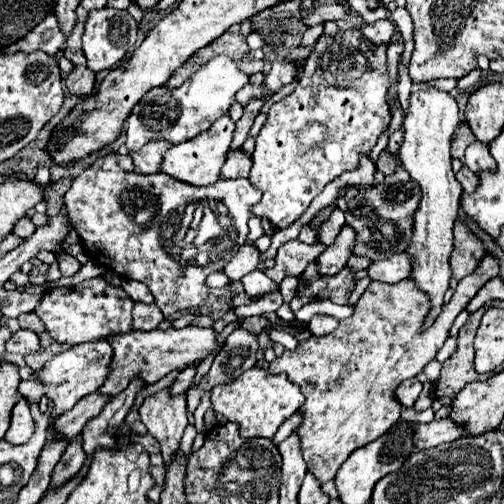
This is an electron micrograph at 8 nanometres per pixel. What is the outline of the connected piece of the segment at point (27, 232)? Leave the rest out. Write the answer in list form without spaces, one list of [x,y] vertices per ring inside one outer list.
[[[21,218],[19,222],[17,222],[17,226],[15,226],[15,234],[17,236],[21,236],[21,238],[29,238],[33,232],[35,232],[35,224],[33,224],[33,220],[31,218]]]

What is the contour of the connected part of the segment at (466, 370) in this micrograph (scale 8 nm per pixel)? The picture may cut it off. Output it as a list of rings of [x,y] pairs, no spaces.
[[[481,310],[473,312],[467,320],[467,324],[459,330],[457,336],[457,350],[453,352],[453,356],[449,360],[443,362],[443,370],[441,376],[435,384],[435,398],[443,404],[449,406],[453,402],[453,398],[469,384],[479,380],[479,374],[475,372],[473,366],[473,338],[477,332],[477,326],[481,322]]]

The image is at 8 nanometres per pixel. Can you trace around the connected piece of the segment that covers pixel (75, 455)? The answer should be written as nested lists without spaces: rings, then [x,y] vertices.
[[[77,436],[77,444],[73,444],[73,448],[67,448],[65,456],[61,456],[61,460],[57,462],[57,466],[53,468],[51,486],[53,488],[61,488],[71,478],[75,478],[79,474],[79,470],[83,468],[85,458],[87,458],[87,454],[81,448],[81,436]]]

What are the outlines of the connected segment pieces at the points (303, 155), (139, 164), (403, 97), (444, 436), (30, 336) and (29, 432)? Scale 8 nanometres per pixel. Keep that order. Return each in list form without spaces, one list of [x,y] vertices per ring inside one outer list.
[[[339,30],[335,36],[321,34],[315,42],[301,76],[299,86],[281,102],[273,104],[269,118],[257,136],[253,152],[253,168],[249,180],[263,190],[263,198],[253,208],[253,214],[267,218],[273,228],[287,228],[297,222],[309,208],[311,200],[323,188],[347,170],[359,168],[361,156],[369,156],[377,144],[379,134],[389,126],[391,114],[387,104],[387,90],[391,84],[387,72],[387,44],[371,44],[361,30]]]
[[[153,142],[153,144],[147,144],[147,148],[143,148],[141,152],[131,154],[137,172],[139,174],[155,174],[155,172],[161,172],[163,154],[169,148],[171,148],[169,142]]]
[[[400,61],[398,64],[398,75],[400,78],[398,85],[399,102],[405,117],[409,107],[409,96],[413,82],[409,76],[408,69]]]
[[[441,418],[427,424],[417,424],[417,450],[427,450],[443,442],[453,442],[465,436],[463,424],[453,422],[453,418]]]
[[[23,328],[17,330],[15,334],[11,334],[11,338],[5,344],[7,352],[21,354],[21,356],[35,352],[37,348],[39,348],[39,336],[35,332],[31,332],[31,330],[23,330]]]
[[[19,400],[11,412],[11,426],[5,434],[5,440],[11,444],[27,444],[35,432],[35,422],[29,412],[27,400]]]

